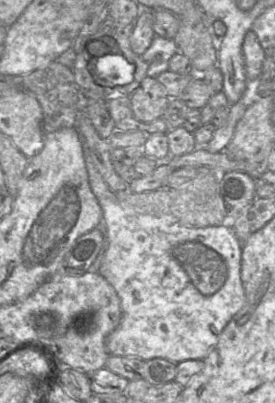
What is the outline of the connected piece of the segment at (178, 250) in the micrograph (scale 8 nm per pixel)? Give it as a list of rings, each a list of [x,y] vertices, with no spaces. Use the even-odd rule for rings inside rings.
[[[83,142],[83,154],[90,188],[102,209],[102,229],[106,237],[106,247],[103,251],[102,260],[99,263],[97,272],[113,286],[121,302],[121,319],[118,326],[106,337],[106,350],[110,356],[137,357],[144,361],[153,358],[164,358],[177,364],[185,360],[203,360],[216,346],[219,335],[225,326],[246,302],[245,291],[241,281],[241,254],[243,244],[236,237],[232,227],[187,227],[174,222],[161,221],[149,215],[127,215],[122,209],[116,194],[110,190],[98,172],[90,156],[90,150],[86,142]]]

